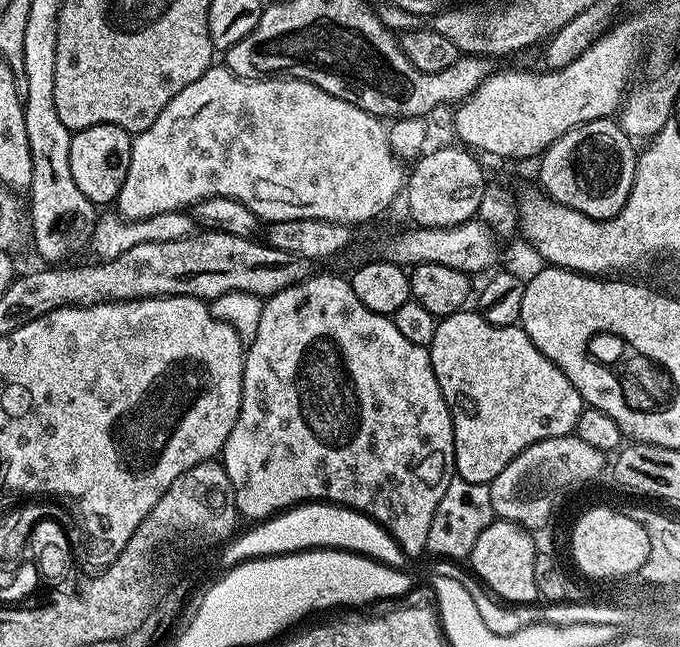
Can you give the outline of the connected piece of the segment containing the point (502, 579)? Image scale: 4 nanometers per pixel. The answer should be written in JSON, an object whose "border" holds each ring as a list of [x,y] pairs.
{"border":[[[496,518],[482,530],[478,542],[474,542],[471,571],[493,596],[509,604],[532,606],[537,603],[539,592],[534,582],[534,562],[538,546],[532,536],[533,533],[520,524]]]}

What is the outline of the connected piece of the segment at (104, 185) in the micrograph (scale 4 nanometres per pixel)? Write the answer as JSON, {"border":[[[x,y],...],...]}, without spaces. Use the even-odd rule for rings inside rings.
{"border":[[[99,124],[72,133],[70,174],[74,174],[78,190],[82,190],[82,194],[86,194],[86,198],[94,206],[111,205],[122,190],[122,182],[126,182],[126,170],[130,170],[133,139],[133,133],[113,124]]]}

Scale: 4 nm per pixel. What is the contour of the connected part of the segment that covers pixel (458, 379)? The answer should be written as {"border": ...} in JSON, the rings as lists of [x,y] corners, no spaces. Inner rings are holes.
{"border":[[[461,310],[455,312],[453,316],[445,316],[437,323],[434,330],[434,342],[432,343],[432,347],[428,349],[428,353],[434,366],[434,378],[438,378],[438,386],[442,390],[442,398],[446,398],[446,406],[452,415],[452,425],[454,426],[454,458],[456,459],[455,475],[466,482],[478,482],[479,484],[489,485],[494,478],[498,478],[498,474],[502,474],[502,470],[506,470],[506,466],[510,466],[510,462],[514,458],[518,458],[518,454],[522,454],[522,450],[526,450],[526,446],[530,446],[534,442],[545,440],[546,438],[573,435],[576,431],[578,418],[586,405],[578,394],[578,390],[574,390],[570,378],[566,378],[566,374],[560,367],[554,362],[550,362],[550,358],[546,358],[546,354],[542,354],[542,350],[538,350],[538,346],[534,346],[534,342],[524,332],[523,328],[516,324],[494,326],[490,322],[486,322],[486,318],[479,311],[468,311]]]}

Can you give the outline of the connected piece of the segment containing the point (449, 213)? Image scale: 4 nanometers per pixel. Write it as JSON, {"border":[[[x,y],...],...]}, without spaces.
{"border":[[[455,147],[425,151],[407,173],[408,212],[421,228],[449,228],[455,224],[464,224],[476,216],[482,202],[486,187],[484,168],[467,147]]]}

